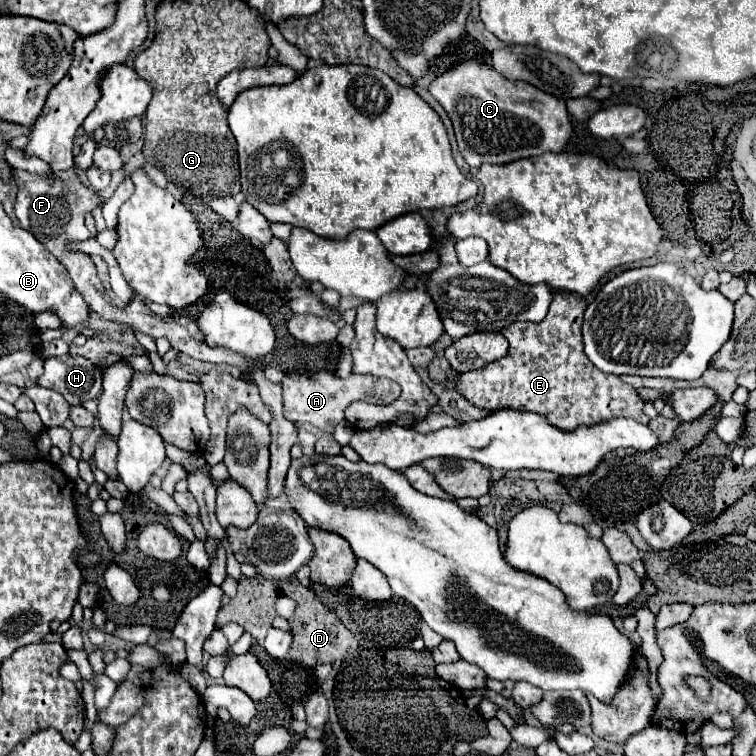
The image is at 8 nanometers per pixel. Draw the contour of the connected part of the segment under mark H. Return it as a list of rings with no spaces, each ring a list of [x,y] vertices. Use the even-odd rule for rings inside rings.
[[[52,356],[44,360],[44,374],[38,384],[60,392],[74,406],[102,392],[102,370],[84,356]]]

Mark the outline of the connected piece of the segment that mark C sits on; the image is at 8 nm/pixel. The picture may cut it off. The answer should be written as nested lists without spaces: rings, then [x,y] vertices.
[[[474,60],[462,62],[430,84],[430,94],[448,112],[462,158],[470,168],[480,164],[508,164],[544,152],[562,152],[572,136],[566,102],[528,82],[502,78],[494,68]]]

